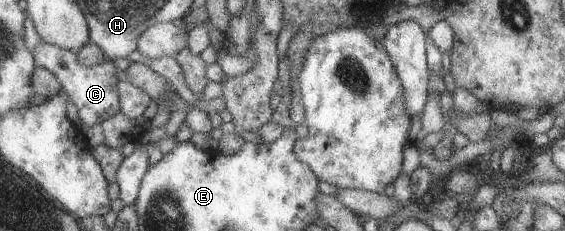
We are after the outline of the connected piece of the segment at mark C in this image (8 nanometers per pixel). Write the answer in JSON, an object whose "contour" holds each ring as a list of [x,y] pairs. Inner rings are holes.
{"contour":[[[41,44],[32,51],[32,55],[37,67],[43,67],[52,72],[62,86],[70,100],[79,109],[79,118],[85,123],[85,127],[99,125],[104,120],[110,119],[117,111],[121,111],[118,92],[116,91],[117,68],[113,60],[106,60],[104,63],[86,67],[77,60],[76,51],[59,48],[57,45]]]}

